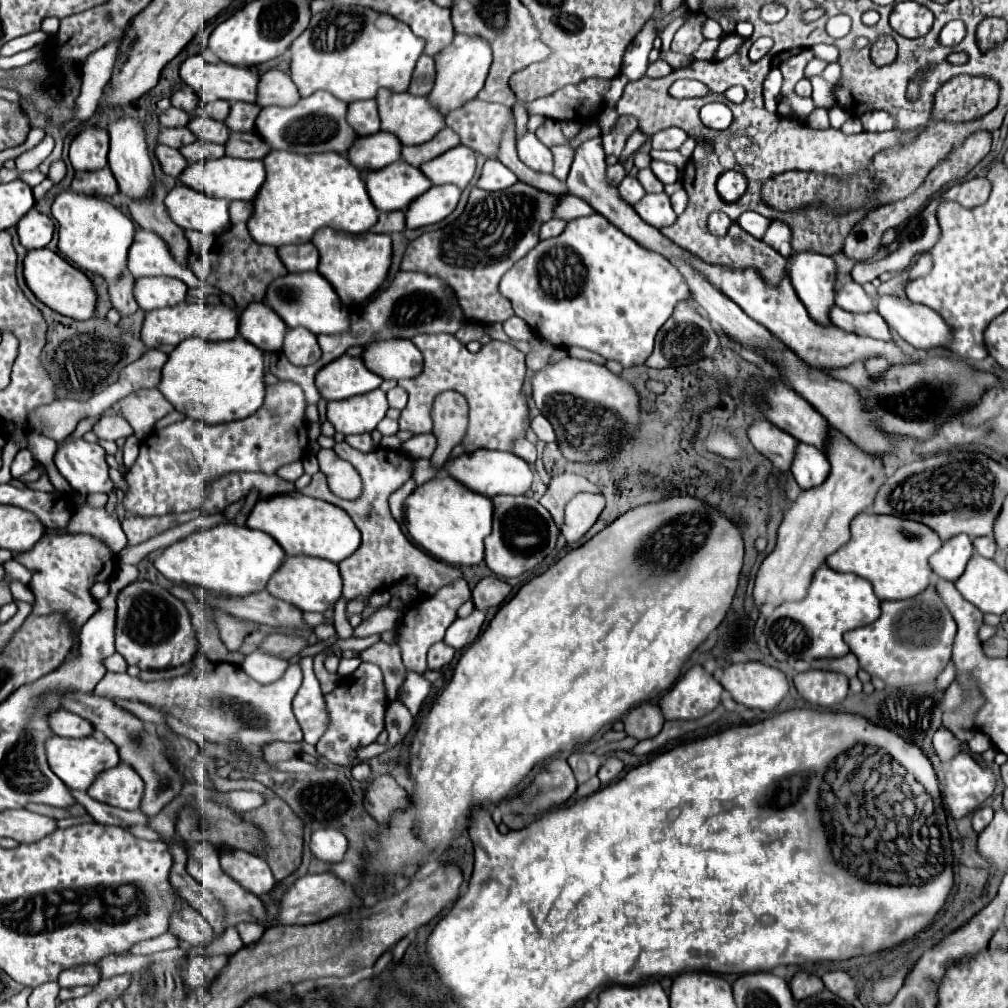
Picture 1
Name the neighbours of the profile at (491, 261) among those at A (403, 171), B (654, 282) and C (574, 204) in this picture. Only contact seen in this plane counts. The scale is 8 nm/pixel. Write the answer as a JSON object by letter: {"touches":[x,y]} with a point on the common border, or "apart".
{"A":"apart","B":{"touches":[504,274]},"C":{"touches":[554,207]}}

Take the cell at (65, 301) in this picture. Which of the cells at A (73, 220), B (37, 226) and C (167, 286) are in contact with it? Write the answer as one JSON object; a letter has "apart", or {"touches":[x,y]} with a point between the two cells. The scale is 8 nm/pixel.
{"A":{"touches":[71,263]},"B":{"touches":[37,248]},"C":"apart"}

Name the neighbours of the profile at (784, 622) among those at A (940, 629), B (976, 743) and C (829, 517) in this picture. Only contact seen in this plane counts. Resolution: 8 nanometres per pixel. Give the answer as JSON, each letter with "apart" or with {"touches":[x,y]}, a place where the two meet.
{"A":{"touches":[860,626]},"B":"apart","C":{"touches":[806,592]}}

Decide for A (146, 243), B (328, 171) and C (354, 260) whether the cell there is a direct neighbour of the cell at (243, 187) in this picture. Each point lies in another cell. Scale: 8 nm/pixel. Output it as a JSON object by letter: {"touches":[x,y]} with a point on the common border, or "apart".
{"A":"apart","B":{"touches":[263,181]},"C":"apart"}

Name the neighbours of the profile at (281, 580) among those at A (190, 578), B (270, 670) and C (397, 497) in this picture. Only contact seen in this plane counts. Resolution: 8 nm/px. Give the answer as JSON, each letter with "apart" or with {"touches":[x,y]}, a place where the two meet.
{"A":{"touches":[274,572]},"B":"apart","C":"apart"}

